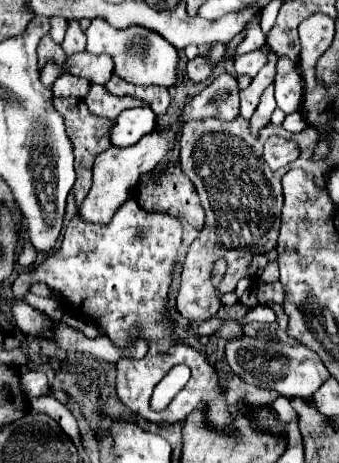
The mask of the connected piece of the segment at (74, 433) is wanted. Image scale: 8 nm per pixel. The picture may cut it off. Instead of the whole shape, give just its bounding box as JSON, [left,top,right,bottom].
[29,397,81,447]

